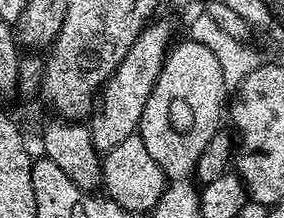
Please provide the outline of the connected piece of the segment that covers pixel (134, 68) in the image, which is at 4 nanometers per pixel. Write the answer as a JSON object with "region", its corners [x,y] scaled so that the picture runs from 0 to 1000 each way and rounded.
{"region":[[[546,92],[507,119],[500,147],[482,165],[482,183],[468,183],[468,220],[454,220],[454,239],[440,239],[426,294],[412,294],[412,312],[384,349],[384,367],[363,390],[359,413],[335,436],[313,528],[313,592],[327,661],[352,697],[412,679],[412,661],[426,661],[426,642],[440,642],[489,592],[511,468],[553,376],[592,229],[609,206],[599,110],[560,96]]]}

